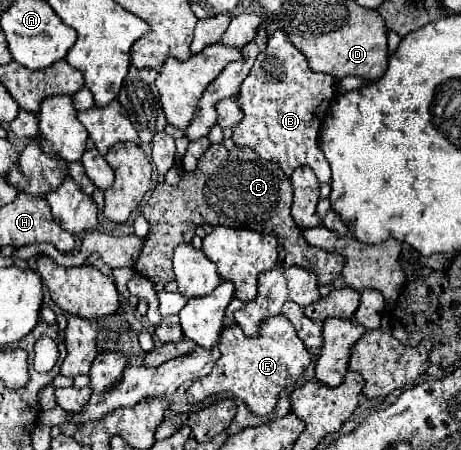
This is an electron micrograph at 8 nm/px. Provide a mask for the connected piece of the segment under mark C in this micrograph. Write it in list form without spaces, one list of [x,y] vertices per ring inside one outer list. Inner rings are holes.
[[[210,145],[210,149],[198,159],[198,167],[192,173],[182,173],[178,185],[158,183],[150,195],[142,215],[150,221],[152,229],[144,243],[144,249],[134,263],[134,269],[152,279],[154,283],[170,283],[176,279],[172,273],[172,253],[178,243],[190,243],[196,225],[226,225],[254,229],[258,233],[274,233],[278,239],[278,263],[280,267],[298,265],[318,275],[320,285],[330,285],[344,269],[344,257],[314,249],[306,243],[302,231],[294,225],[290,215],[292,185],[284,171],[248,147],[234,147],[228,151],[224,145]]]

